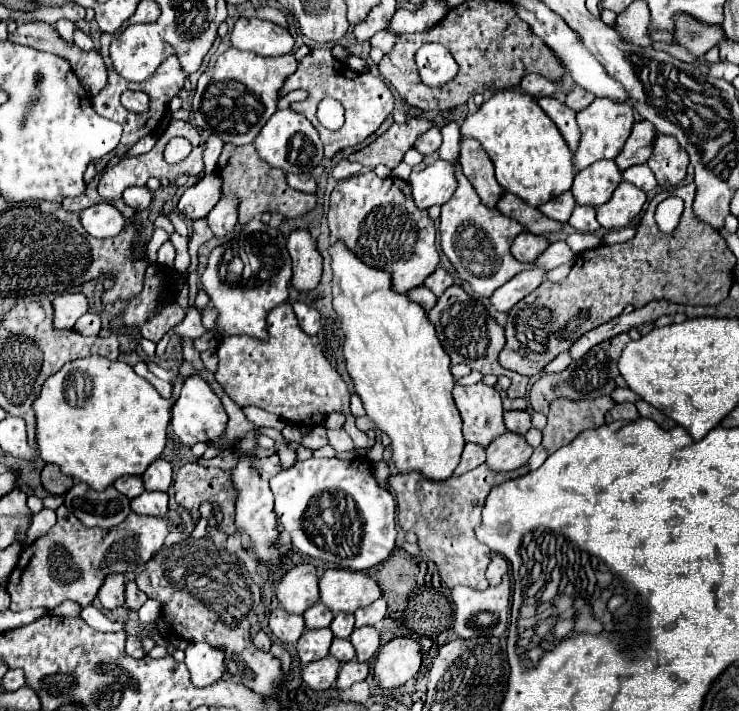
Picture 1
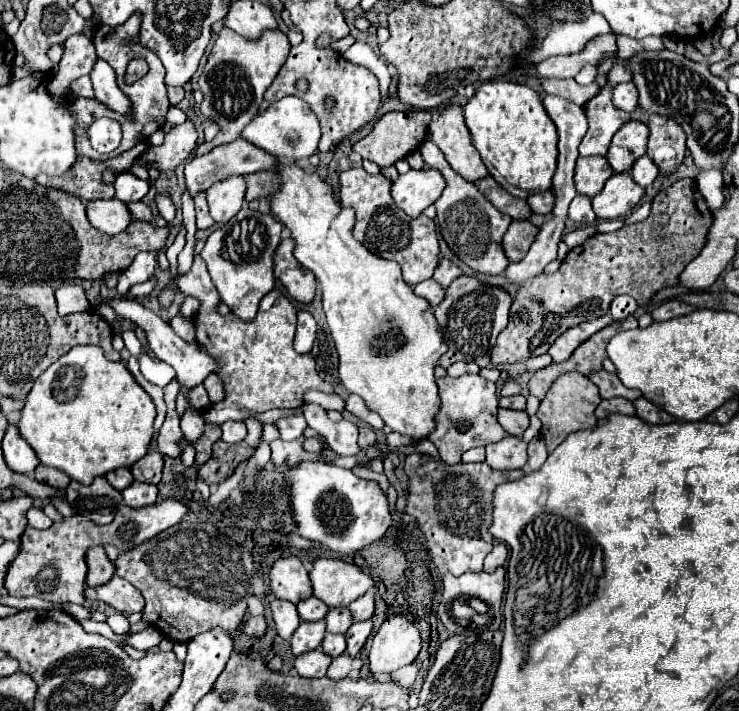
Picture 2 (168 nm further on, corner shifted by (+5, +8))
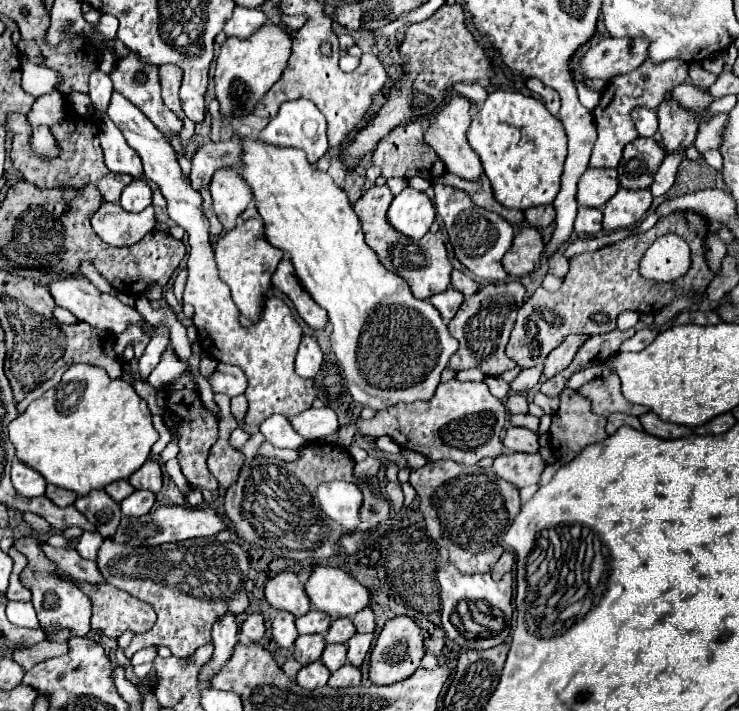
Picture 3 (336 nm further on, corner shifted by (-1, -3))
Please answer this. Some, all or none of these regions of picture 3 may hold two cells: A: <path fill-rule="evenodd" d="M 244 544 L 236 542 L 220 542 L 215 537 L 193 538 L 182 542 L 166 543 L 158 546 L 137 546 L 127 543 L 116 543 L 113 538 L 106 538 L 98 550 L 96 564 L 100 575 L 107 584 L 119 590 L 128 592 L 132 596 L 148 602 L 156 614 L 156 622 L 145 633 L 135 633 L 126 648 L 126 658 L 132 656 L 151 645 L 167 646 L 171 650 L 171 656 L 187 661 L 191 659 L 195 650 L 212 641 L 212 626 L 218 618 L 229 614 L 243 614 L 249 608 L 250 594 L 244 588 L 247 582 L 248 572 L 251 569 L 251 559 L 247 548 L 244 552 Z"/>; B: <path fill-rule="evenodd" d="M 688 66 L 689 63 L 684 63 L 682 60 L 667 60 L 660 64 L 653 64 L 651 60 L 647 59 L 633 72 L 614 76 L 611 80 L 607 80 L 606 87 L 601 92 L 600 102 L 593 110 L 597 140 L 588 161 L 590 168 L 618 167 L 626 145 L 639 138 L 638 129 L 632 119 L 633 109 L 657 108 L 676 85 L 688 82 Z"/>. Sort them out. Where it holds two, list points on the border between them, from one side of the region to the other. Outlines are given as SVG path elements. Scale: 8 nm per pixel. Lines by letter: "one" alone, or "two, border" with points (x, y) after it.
A: one
B: one

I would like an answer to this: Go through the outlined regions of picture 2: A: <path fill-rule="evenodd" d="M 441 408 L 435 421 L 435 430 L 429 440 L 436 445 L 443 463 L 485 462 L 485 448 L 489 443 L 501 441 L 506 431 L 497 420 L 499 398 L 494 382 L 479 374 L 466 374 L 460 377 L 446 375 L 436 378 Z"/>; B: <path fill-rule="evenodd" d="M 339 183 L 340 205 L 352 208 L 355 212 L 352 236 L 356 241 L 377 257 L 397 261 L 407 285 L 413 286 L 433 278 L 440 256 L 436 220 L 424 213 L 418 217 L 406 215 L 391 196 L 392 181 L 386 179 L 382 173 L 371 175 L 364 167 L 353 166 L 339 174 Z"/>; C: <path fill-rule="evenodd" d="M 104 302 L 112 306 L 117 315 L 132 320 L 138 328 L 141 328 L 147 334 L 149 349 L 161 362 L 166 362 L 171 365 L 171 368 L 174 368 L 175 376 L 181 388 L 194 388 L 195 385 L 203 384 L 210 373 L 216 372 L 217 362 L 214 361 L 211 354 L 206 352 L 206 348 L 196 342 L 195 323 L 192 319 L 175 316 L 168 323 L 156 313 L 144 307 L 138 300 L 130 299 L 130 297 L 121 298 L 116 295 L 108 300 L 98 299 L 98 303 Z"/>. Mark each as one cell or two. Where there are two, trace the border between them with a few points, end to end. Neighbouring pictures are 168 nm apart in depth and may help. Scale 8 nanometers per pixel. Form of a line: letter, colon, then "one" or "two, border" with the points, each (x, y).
A: two, border (484, 448), (482, 446), (468, 448), (461, 455), (461, 461)
B: one
C: two, border (169, 323), (172, 330), (184, 341), (195, 342)

